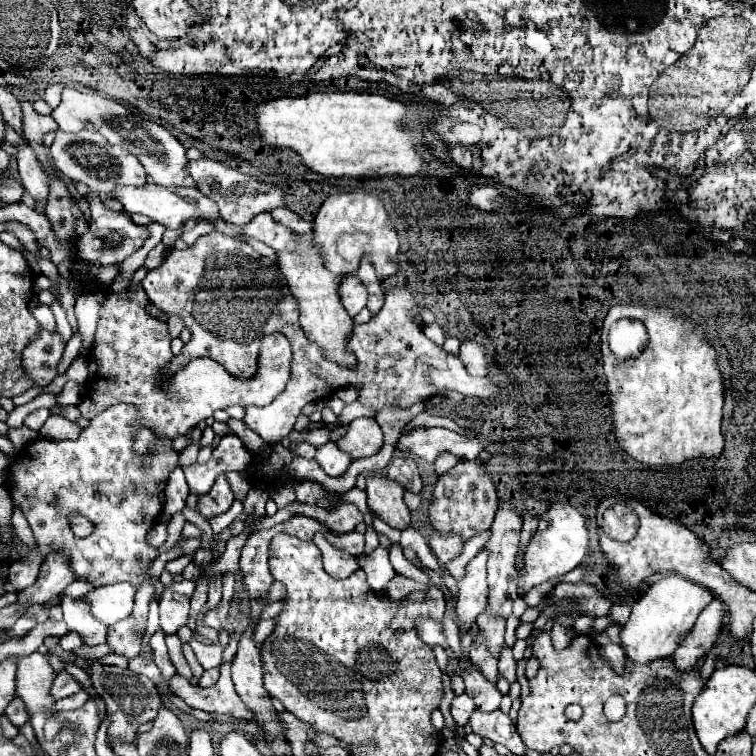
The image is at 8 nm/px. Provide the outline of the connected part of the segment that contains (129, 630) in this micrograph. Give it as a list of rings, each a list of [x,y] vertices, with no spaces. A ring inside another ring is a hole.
[[[130,615],[120,623],[108,627],[106,643],[114,653],[126,655],[128,659],[136,657],[140,653],[140,643],[142,643],[142,633],[136,631],[136,619]]]

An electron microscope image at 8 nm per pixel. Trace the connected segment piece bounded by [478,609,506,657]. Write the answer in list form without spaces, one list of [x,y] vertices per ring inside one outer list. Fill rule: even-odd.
[[[488,609],[478,617],[478,627],[486,633],[486,645],[494,653],[494,657],[500,655],[500,649],[504,645],[504,631],[506,631],[506,619],[504,617],[490,617]]]

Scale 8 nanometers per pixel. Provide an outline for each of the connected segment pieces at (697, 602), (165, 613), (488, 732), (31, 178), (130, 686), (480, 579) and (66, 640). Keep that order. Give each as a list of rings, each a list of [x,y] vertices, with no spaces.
[[[668,575],[652,583],[646,593],[636,599],[630,619],[626,621],[626,625],[622,625],[622,647],[626,657],[636,663],[648,663],[658,657],[670,657],[680,645],[682,637],[686,637],[686,633],[694,627],[694,621],[700,611],[712,599],[714,595],[708,589],[680,575]]]
[[[194,581],[172,583],[164,589],[160,597],[160,627],[166,635],[176,633],[180,627],[188,625],[190,597],[194,593]]]
[[[474,711],[470,717],[470,725],[472,725],[474,733],[508,747],[516,755],[526,755],[526,747],[524,747],[520,735],[516,733],[516,727],[514,727],[512,719],[508,717],[508,713],[504,713],[504,711],[492,711],[492,713]]]
[[[6,125],[4,139],[16,147],[16,163],[18,163],[20,183],[36,199],[36,203],[38,203],[36,211],[44,213],[44,203],[48,199],[48,177],[42,171],[42,165],[38,163],[32,149],[26,143],[22,143],[24,139],[14,129],[10,129],[10,125]]]
[[[98,659],[88,661],[88,675],[100,693],[100,697],[106,703],[108,715],[110,715],[110,727],[108,727],[108,737],[112,739],[124,739],[124,741],[134,741],[136,739],[136,729],[142,723],[148,723],[156,717],[156,711],[160,707],[160,697],[158,689],[152,689],[152,683],[148,677],[126,677],[130,671],[122,669],[118,665],[102,665]]]
[[[482,549],[466,567],[466,577],[458,581],[458,617],[464,623],[464,629],[470,629],[478,613],[484,611],[488,603],[490,585],[486,581],[486,561],[488,555]]]
[[[68,633],[68,635],[64,635],[64,637],[60,639],[60,647],[66,649],[66,651],[74,651],[74,649],[78,649],[78,647],[82,647],[82,645],[84,645],[84,639],[82,639],[82,635],[78,635],[78,633]]]

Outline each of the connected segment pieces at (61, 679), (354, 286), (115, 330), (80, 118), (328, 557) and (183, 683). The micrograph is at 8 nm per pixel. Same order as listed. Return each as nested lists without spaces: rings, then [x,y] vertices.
[[[60,671],[58,677],[54,679],[54,685],[52,685],[52,695],[56,699],[62,699],[62,697],[68,697],[68,695],[74,695],[82,691],[82,685],[68,673],[68,671]]]
[[[356,273],[354,275],[346,275],[342,279],[340,299],[342,299],[344,309],[350,313],[350,317],[356,317],[366,307],[368,291],[366,291],[366,285],[360,281],[360,277]]]
[[[132,283],[128,299],[118,299],[110,293],[106,295],[90,353],[92,365],[88,365],[90,377],[86,381],[86,393],[78,405],[82,417],[92,419],[114,403],[134,403],[140,407],[152,429],[176,439],[178,435],[194,429],[198,421],[212,417],[218,409],[228,409],[232,405],[240,405],[244,409],[250,405],[266,407],[276,395],[282,393],[282,389],[286,389],[286,383],[290,381],[292,349],[290,341],[282,337],[282,333],[266,335],[262,339],[256,377],[238,379],[226,373],[226,369],[216,361],[192,359],[170,379],[162,379],[162,369],[174,357],[170,351],[172,337],[164,321],[158,321],[144,311],[146,303],[148,297],[144,289]]]
[[[64,87],[62,89],[62,101],[52,111],[52,117],[62,131],[82,131],[86,125],[92,125],[110,145],[118,145],[124,151],[136,155],[140,159],[140,163],[144,165],[146,173],[152,175],[158,185],[194,187],[194,181],[184,173],[186,149],[182,147],[182,143],[162,125],[148,121],[148,119],[140,117],[138,113],[132,113],[126,105],[122,105],[114,99],[106,99],[106,97],[102,97],[90,89],[86,91],[86,89]]]
[[[322,531],[314,533],[314,545],[318,545],[318,549],[322,551],[322,557],[324,557],[324,567],[330,575],[338,575],[338,577],[348,577],[350,571],[356,571],[358,569],[358,563],[356,563],[356,557],[352,557],[348,551],[344,549],[338,549],[334,547],[332,543],[328,543],[328,539],[324,537]]]
[[[227,662],[221,665],[218,685],[210,689],[194,687],[188,679],[182,675],[172,677],[172,689],[178,697],[182,697],[190,707],[202,709],[206,713],[228,713],[236,719],[256,719],[254,713],[242,705],[242,699],[234,691],[234,683],[231,677],[231,663]]]

